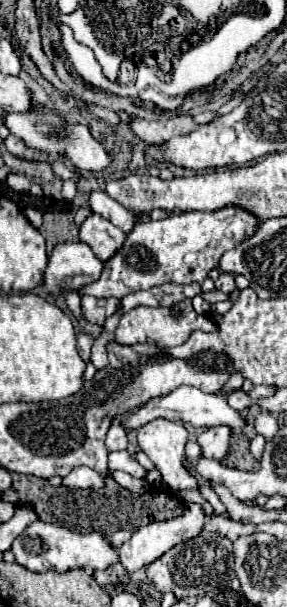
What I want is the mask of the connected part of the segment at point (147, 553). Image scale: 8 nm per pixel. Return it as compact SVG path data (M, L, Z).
M187 503L183 515L173 517L173 519L167 519L167 521L155 521L155 523L149 523L147 527L137 529L137 531L133 533L133 537L119 547L121 565L123 565L127 571L137 571L137 569L141 569L141 567L147 567L149 563L153 563L155 559L159 559L163 553L167 553L167 551L169 551L171 547L175 547L177 543L183 543L183 541L187 541L187 539L191 539L191 537L201 535L205 523L207 523L207 515L205 515L203 507L201 507L199 503Z

